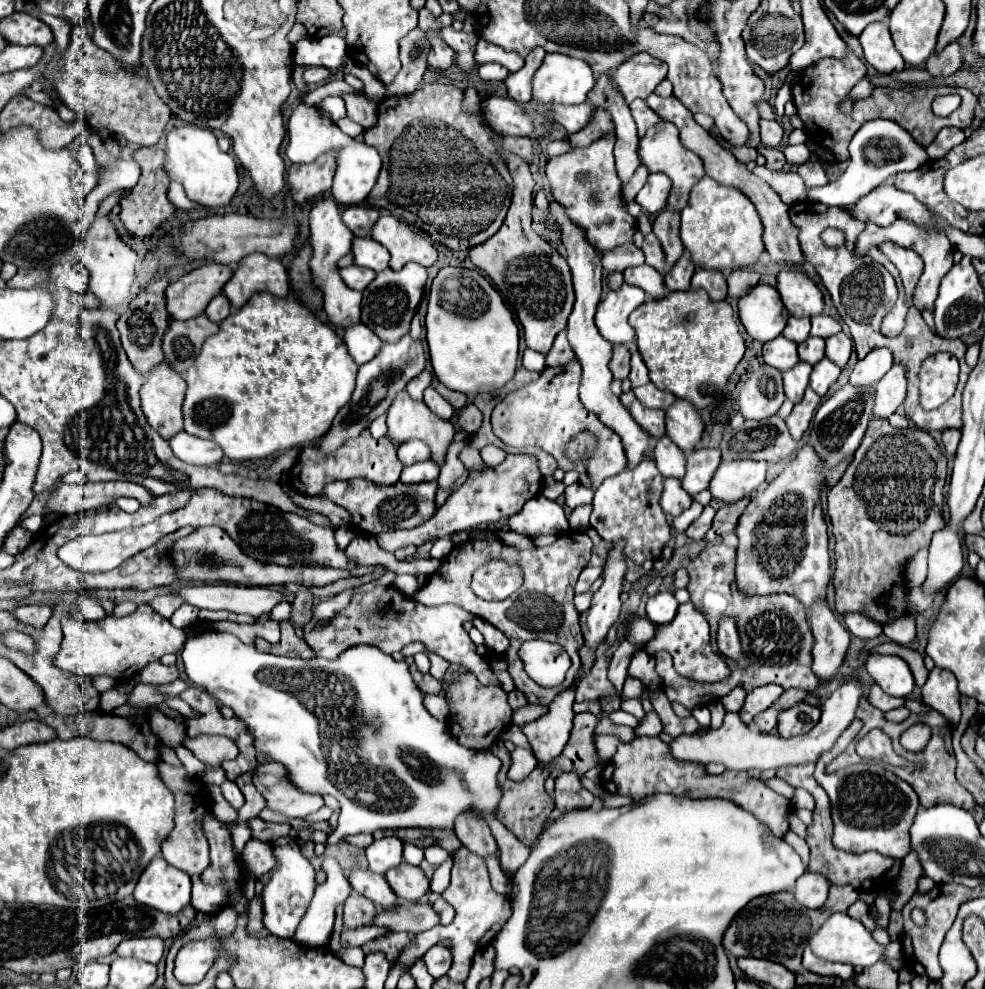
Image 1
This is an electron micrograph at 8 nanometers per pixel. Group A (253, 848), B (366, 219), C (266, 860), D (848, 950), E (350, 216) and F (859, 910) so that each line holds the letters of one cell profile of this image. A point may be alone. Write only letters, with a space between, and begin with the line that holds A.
A C
B E
D
F

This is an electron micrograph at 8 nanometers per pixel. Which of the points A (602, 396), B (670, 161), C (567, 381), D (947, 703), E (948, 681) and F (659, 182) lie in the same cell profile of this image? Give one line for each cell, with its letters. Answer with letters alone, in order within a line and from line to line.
A
B
C
D E
F

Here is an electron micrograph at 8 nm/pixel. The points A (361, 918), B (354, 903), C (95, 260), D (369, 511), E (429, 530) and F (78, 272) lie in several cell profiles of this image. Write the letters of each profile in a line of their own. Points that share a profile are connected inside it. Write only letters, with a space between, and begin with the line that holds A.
A B
C
D
E
F

